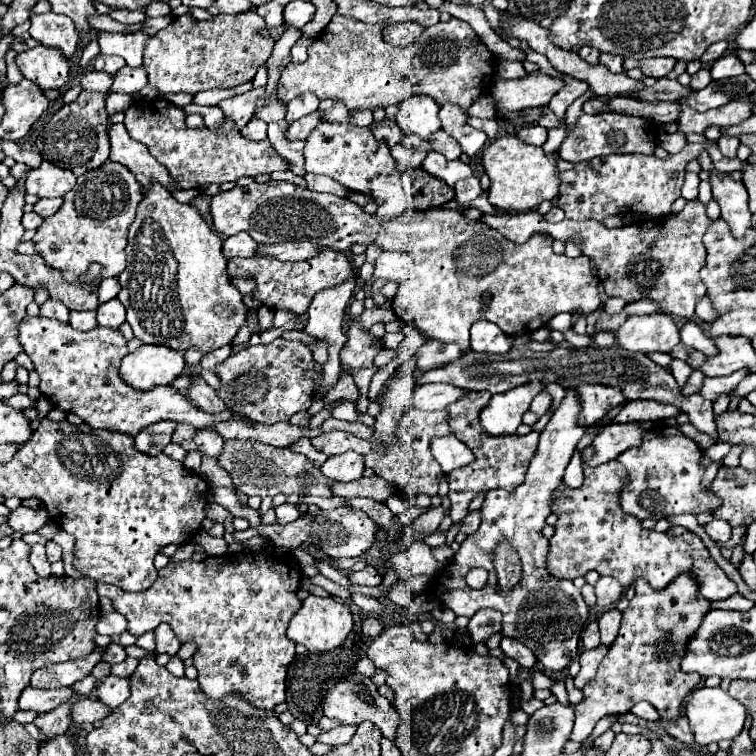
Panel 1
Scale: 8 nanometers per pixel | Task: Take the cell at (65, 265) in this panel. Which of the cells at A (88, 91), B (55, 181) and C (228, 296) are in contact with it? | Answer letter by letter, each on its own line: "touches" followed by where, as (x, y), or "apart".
A: touches (93, 169)
B: touches (71, 188)
C: touches (127, 232)

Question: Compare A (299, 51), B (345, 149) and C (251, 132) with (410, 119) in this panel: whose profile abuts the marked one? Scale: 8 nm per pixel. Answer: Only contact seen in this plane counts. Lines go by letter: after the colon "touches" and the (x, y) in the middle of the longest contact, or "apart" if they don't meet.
A: apart
B: apart
C: apart

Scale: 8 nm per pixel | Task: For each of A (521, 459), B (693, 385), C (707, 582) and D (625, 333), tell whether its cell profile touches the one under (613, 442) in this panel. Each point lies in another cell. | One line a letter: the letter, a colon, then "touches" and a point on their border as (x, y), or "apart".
A: apart
B: apart
C: touches (600, 464)
D: apart

